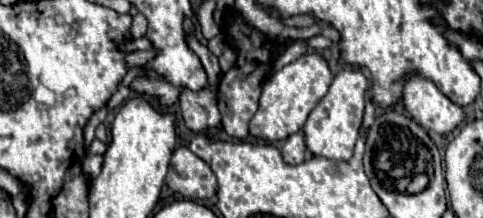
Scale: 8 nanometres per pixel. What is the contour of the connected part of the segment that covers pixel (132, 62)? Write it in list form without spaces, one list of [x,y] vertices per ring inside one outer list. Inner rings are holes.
[[[155,49],[148,51],[135,51],[130,53],[130,56],[127,56],[125,61],[127,62],[129,68],[132,68],[133,66],[144,66],[147,62],[152,60],[156,54],[157,51]]]

